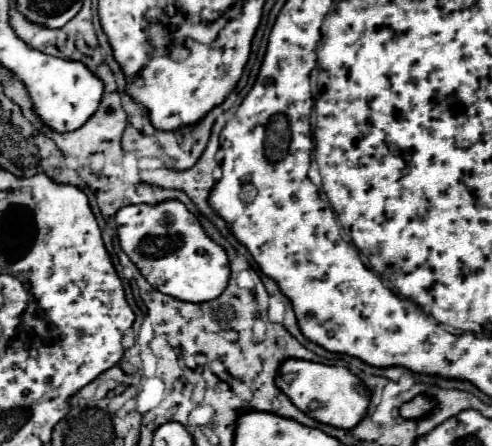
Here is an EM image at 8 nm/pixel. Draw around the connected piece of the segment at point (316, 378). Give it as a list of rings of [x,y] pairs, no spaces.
[[[286,360],[278,370],[278,388],[294,402],[294,406],[298,406],[304,414],[310,414],[310,418],[344,430],[360,424],[370,404],[370,390],[364,386],[362,394],[362,380],[348,368],[308,360]]]

